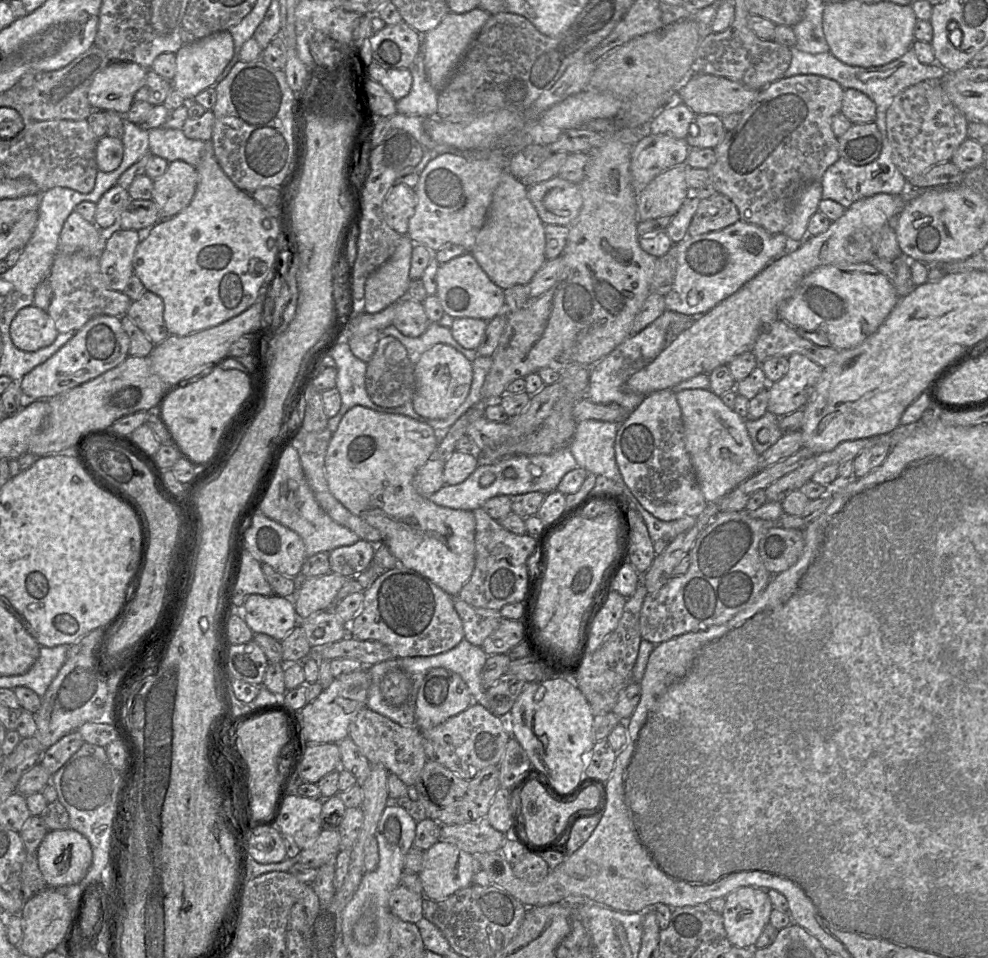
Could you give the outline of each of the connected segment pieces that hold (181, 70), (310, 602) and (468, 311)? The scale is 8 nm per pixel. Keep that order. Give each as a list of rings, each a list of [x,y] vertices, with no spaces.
[[[228,30],[214,33],[193,43],[183,44],[176,52],[176,72],[171,82],[185,100],[193,98],[207,87],[213,86],[216,79],[230,62],[234,53],[233,37]]]
[[[330,571],[318,577],[304,578],[298,590],[295,611],[301,618],[330,609],[336,603],[339,590],[347,577]]]
[[[470,252],[439,264],[436,296],[446,314],[453,318],[480,318],[489,321],[507,308],[504,290],[495,284]]]

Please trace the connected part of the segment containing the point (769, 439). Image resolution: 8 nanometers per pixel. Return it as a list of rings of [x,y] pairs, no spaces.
[[[769,411],[758,419],[745,419],[745,425],[755,451],[760,455],[783,435],[779,427],[779,417]]]

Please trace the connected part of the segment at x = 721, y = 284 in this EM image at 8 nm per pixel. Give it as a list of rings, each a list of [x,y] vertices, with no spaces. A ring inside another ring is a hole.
[[[741,220],[717,231],[690,236],[676,243],[678,261],[673,287],[665,297],[666,310],[685,315],[705,314],[735,293],[771,262],[786,255],[788,237],[772,234]]]

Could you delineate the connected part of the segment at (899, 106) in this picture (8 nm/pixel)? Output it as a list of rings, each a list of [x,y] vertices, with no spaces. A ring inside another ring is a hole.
[[[925,80],[908,87],[893,99],[886,113],[894,164],[908,180],[932,166],[951,162],[954,152],[968,139],[968,122],[947,96],[940,80]]]

